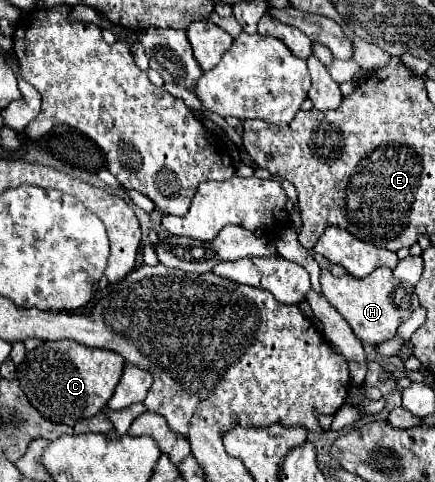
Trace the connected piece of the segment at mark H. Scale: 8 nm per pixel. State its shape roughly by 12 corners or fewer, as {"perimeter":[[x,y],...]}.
{"perimeter":[[389,267],[321,271],[323,297],[367,343],[393,339],[419,307]]}

